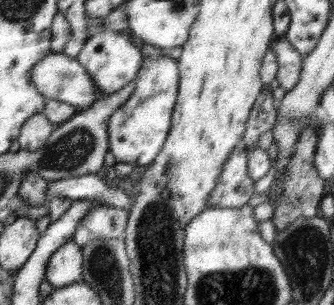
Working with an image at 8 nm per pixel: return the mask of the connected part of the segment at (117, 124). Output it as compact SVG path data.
M169 54L159 58L143 57L141 60L141 68L134 79L135 90L107 120L109 151L113 153L116 163L150 165L162 150L171 129L179 89L177 61Z

